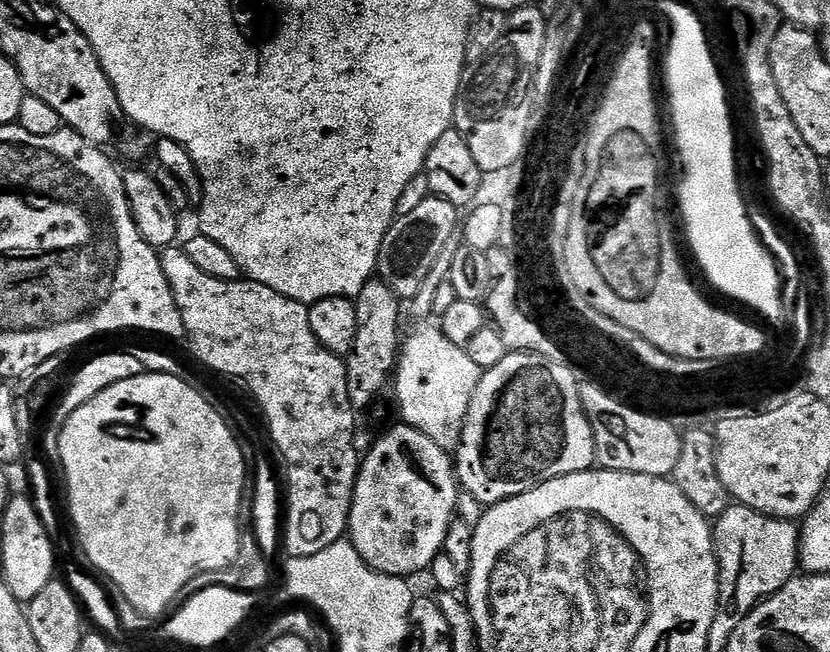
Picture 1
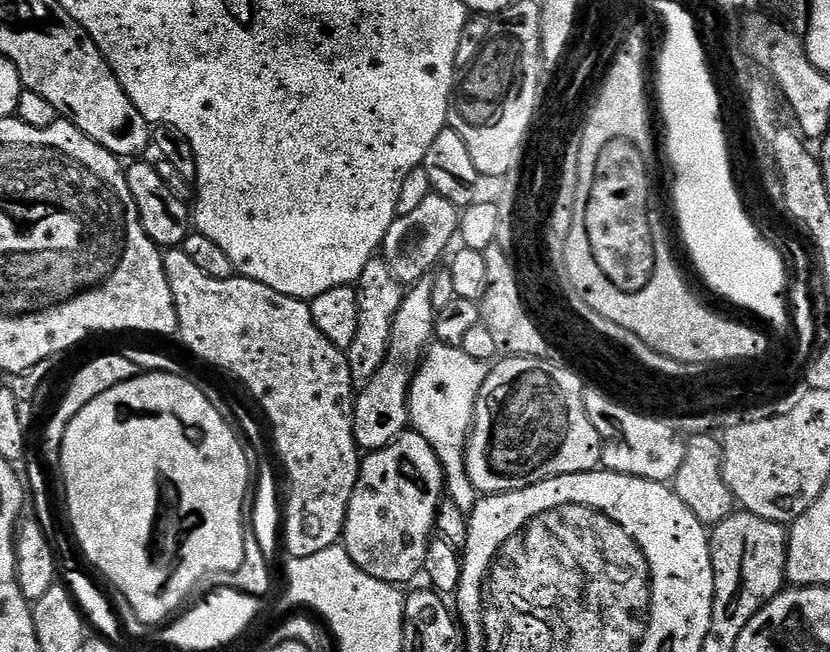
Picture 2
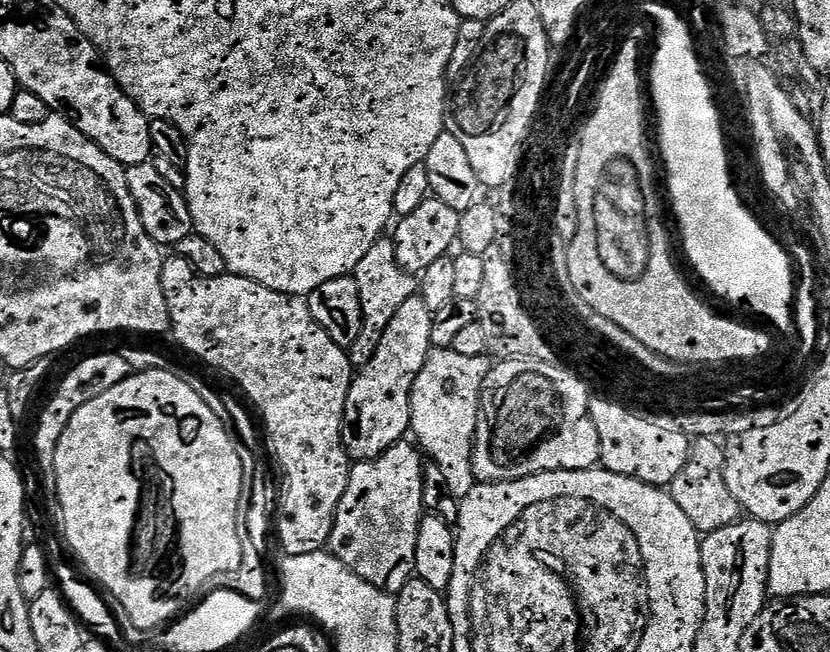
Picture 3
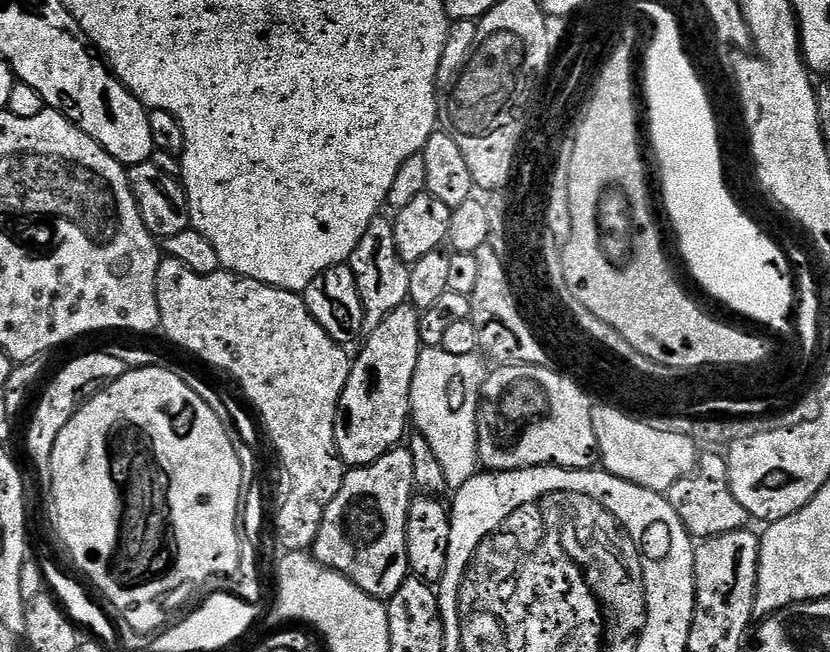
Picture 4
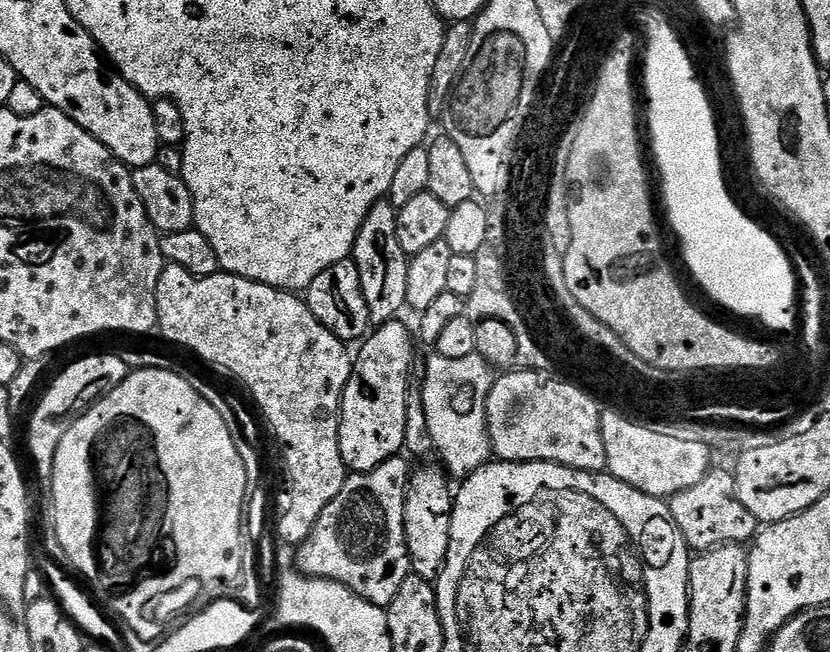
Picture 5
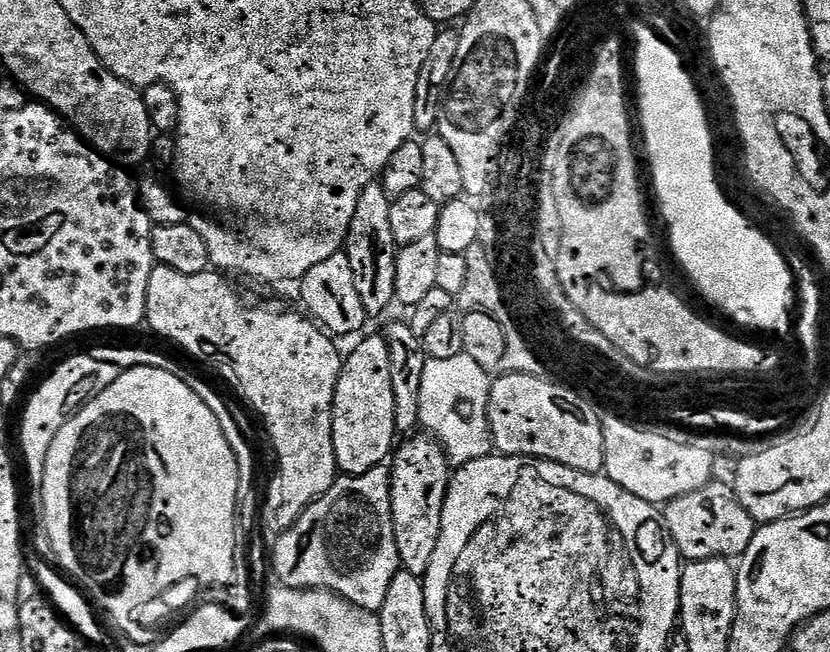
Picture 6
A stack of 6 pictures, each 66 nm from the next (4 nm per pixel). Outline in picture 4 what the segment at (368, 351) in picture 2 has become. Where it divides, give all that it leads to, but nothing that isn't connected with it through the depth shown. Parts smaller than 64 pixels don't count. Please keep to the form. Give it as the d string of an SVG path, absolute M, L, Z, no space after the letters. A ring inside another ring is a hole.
M377 218L369 226L350 261L352 273L358 282L358 294L362 298L367 323L372 326L381 324L395 308L405 304L410 290L410 268L398 254L392 229L393 221L384 219Z

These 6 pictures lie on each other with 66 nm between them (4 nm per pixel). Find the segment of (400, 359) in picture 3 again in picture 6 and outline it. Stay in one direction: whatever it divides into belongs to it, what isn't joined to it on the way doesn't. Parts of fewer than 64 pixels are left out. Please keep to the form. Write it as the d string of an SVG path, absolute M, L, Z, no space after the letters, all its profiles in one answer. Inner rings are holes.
M383 335L367 336L363 337L365 340L349 356L347 353L343 357L338 386L334 390L332 441L337 469L345 476L361 476L385 463L393 455L394 445L398 440L394 422L394 378L390 368L388 342Z

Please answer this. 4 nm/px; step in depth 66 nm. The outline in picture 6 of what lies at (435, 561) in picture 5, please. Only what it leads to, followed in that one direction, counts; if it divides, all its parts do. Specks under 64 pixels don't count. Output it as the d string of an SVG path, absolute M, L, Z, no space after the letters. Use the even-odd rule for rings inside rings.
M416 434L403 443L390 460L394 538L398 542L401 569L422 578L430 566L430 558L434 558L434 546L438 546L442 506L450 500L450 465L447 452L427 435Z

